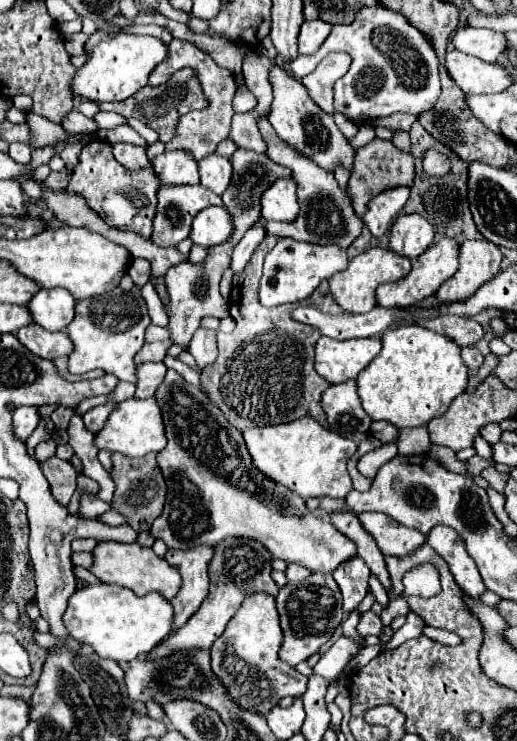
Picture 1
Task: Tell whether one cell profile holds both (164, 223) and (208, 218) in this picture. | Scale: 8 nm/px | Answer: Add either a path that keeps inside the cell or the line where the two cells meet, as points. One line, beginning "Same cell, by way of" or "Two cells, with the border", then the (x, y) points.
Two cells, with the border (188, 238), (192, 227), (193, 219), (197, 216), (197, 213), (200, 213), (203, 209), (212, 206), (224, 206)

